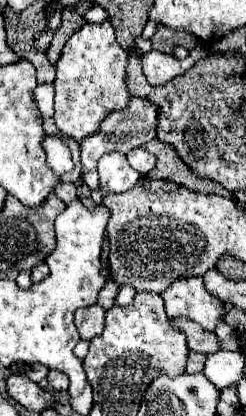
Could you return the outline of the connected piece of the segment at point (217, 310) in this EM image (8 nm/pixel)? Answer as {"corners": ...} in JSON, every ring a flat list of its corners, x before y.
{"corners":[[190,277,174,281,164,293,164,307,168,317,188,317,200,321,206,331,214,331,224,315,224,305,202,285,202,277]]}

